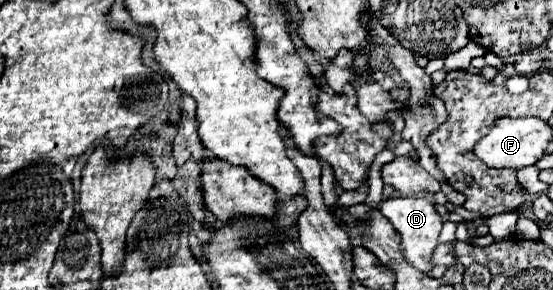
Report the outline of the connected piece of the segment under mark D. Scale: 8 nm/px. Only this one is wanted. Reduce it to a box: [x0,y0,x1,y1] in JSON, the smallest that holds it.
[381,198,443,272]

